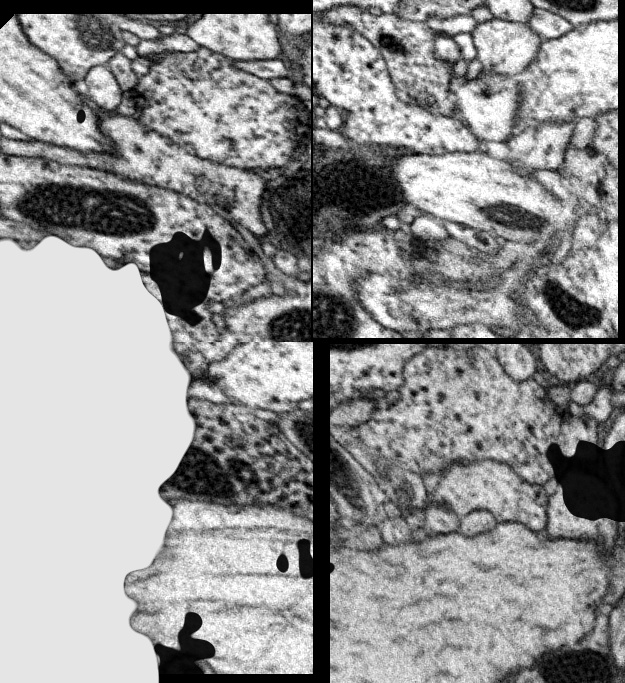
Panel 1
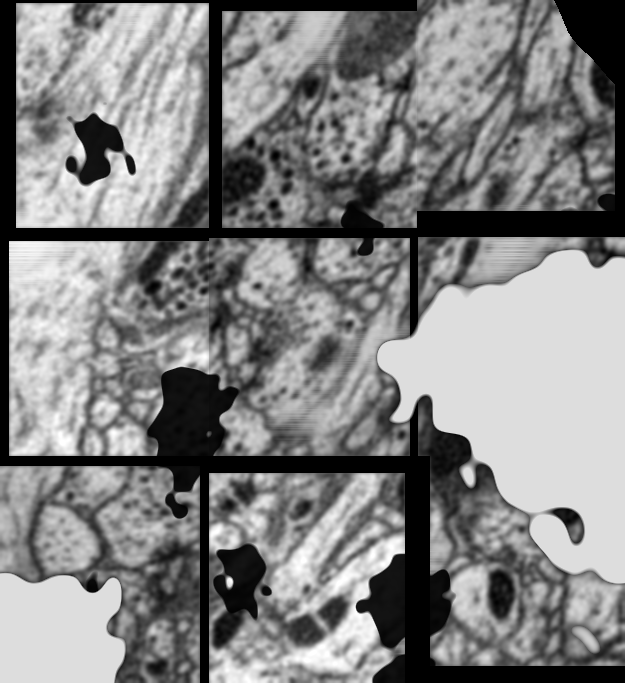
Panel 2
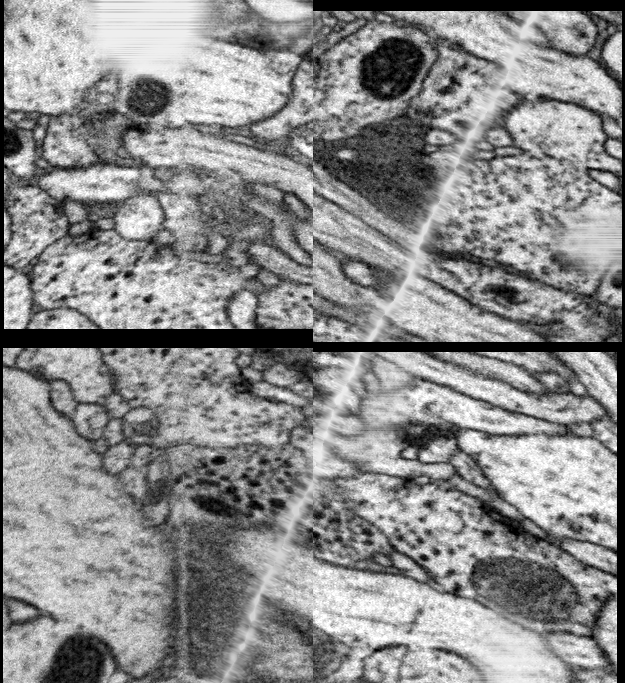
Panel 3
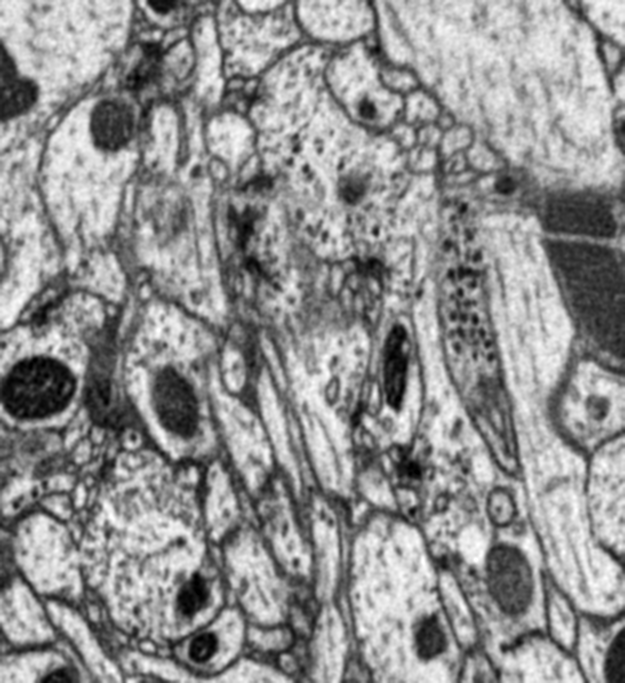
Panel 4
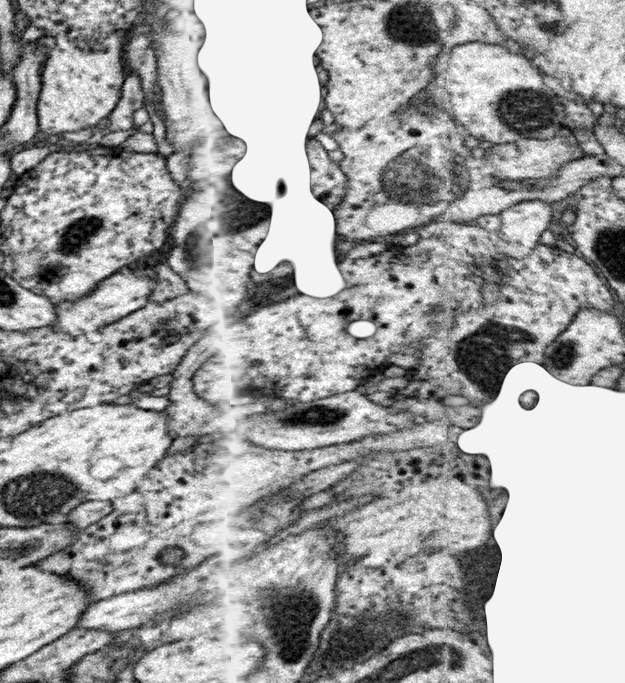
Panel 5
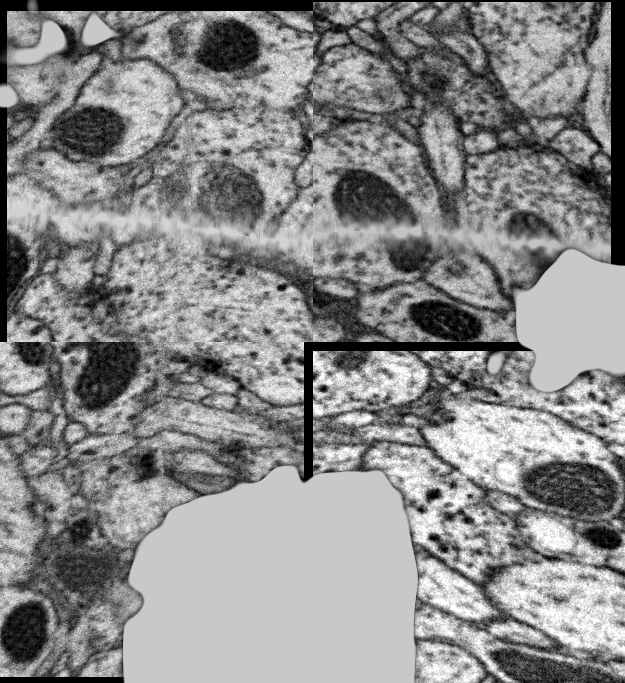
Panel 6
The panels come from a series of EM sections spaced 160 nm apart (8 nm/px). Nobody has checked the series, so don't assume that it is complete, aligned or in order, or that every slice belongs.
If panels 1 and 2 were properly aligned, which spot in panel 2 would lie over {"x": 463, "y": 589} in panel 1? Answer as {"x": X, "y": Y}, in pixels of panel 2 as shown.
{"x": 45, "y": 401}

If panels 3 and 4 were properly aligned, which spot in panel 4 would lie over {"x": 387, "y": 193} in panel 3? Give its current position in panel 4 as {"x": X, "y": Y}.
{"x": 151, "y": 399}

